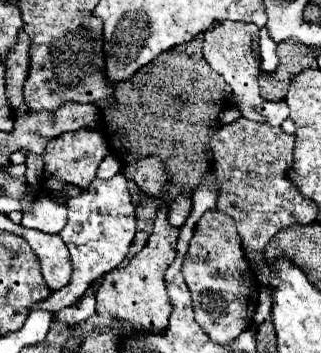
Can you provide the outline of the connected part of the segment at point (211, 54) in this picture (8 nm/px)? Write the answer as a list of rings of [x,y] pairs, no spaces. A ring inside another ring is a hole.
[[[223,22],[215,24],[213,30],[205,32],[203,36],[203,56],[207,64],[225,78],[225,82],[231,86],[233,94],[237,96],[237,108],[245,118],[263,122],[265,118],[255,112],[257,104],[263,104],[265,100],[259,94],[259,68],[261,68],[261,56],[259,56],[259,28],[255,24],[245,22]]]

